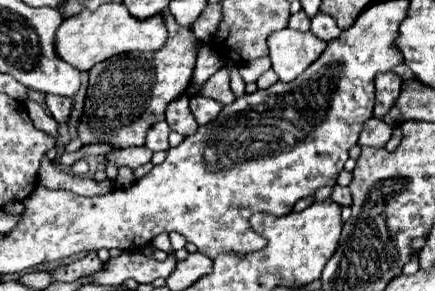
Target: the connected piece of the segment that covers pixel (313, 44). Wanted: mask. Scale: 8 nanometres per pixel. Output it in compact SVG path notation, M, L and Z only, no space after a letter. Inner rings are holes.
M293 28L271 34L267 44L273 70L281 82L295 80L327 48L327 42L319 40L311 32L297 32Z

